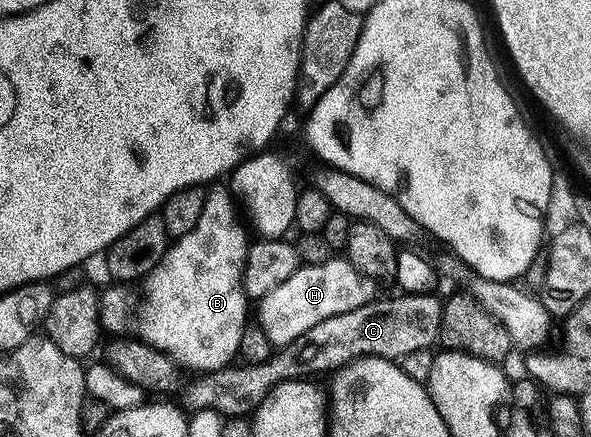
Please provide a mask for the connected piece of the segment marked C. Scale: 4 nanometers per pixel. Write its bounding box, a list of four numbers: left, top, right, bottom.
[178,292,443,419]

